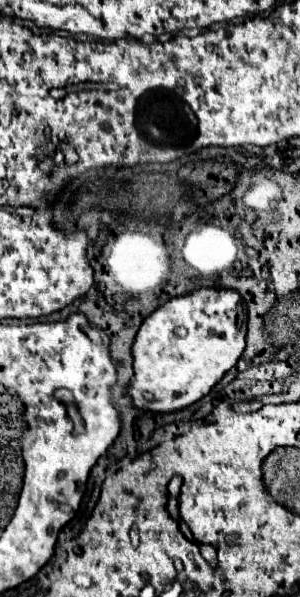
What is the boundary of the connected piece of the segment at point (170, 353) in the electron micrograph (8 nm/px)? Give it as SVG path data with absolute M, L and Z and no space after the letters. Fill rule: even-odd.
M198 288L190 294L174 296L166 304L158 306L142 322L134 340L134 380L128 394L134 406L152 412L174 412L198 402L212 386L238 362L244 352L248 312L242 310L242 298L232 288Z

